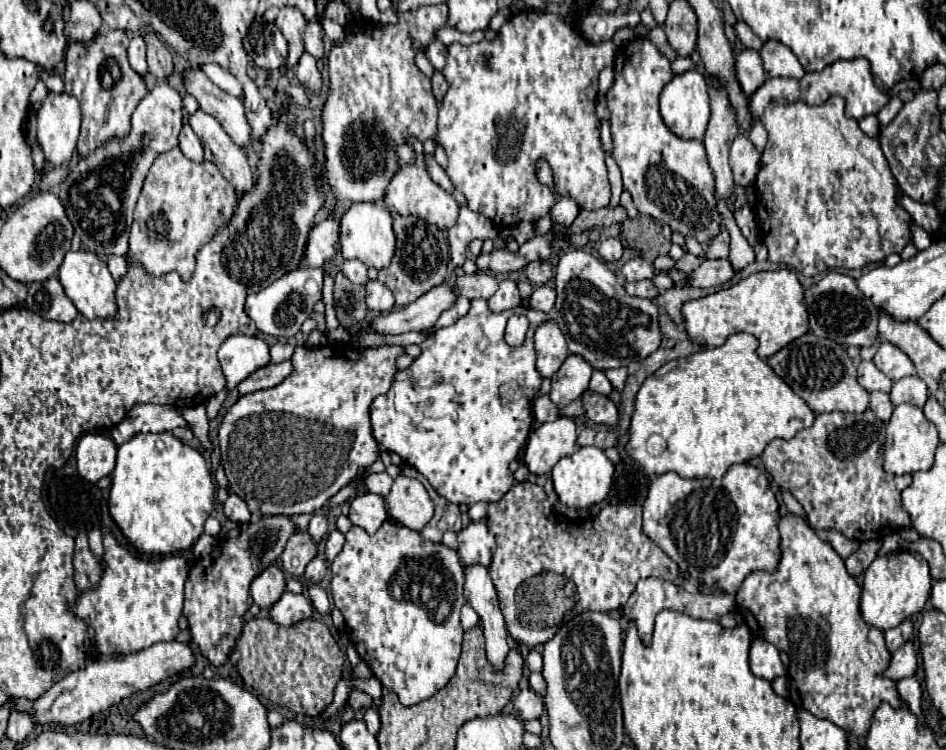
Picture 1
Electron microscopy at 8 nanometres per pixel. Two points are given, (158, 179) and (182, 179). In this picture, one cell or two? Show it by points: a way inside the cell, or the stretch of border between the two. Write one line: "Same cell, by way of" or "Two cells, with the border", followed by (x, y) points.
Same cell, by way of (182, 175)

